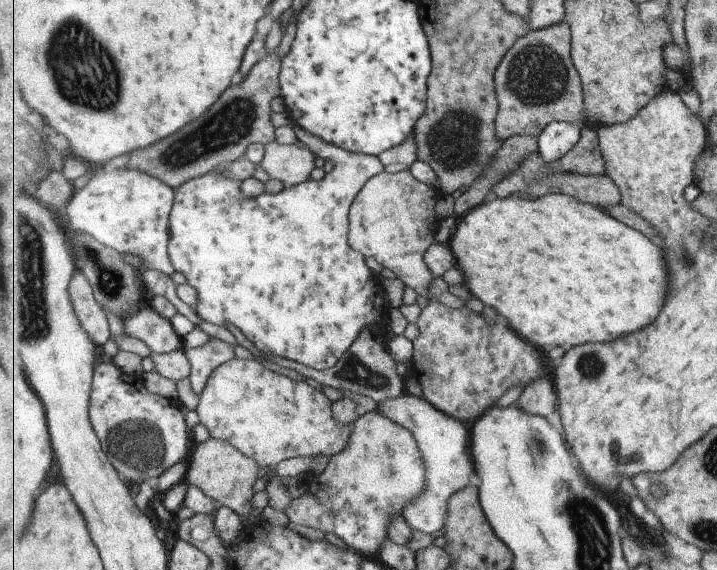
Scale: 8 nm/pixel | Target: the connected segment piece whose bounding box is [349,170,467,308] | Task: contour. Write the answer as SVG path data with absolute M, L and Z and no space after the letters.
M410 170L398 173L380 172L361 186L361 190L355 195L354 203L349 208L349 246L353 250L362 252L367 258L372 256L383 267L391 270L406 286L414 288L419 295L427 301L449 305L451 308L464 307L467 300L461 300L449 291L435 295L431 292L434 273L426 261L426 252L435 244L435 232L441 226L442 217L437 212L437 205L444 194L441 189L432 187L417 180Z

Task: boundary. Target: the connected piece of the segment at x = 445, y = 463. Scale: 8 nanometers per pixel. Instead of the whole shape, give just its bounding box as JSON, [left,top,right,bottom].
[375,393,476,533]

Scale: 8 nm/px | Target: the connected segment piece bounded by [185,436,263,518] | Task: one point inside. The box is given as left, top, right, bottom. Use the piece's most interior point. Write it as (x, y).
(223, 472)

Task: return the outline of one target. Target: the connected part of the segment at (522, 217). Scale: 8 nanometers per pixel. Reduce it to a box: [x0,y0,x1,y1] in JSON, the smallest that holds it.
[450,193,671,350]

